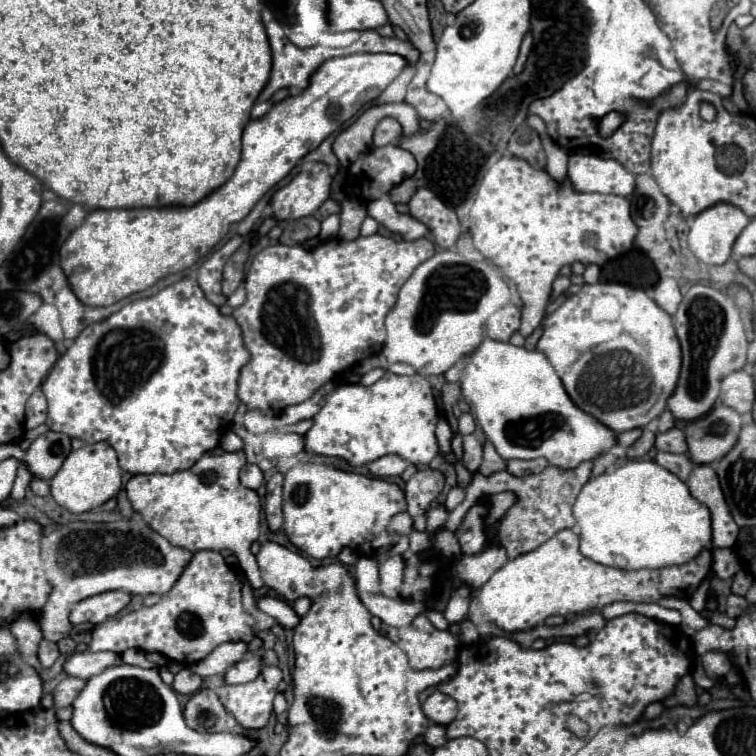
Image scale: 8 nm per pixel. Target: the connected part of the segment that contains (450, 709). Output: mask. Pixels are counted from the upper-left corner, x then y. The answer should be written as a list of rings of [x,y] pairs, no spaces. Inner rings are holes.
[[[434,692],[432,696],[428,696],[428,700],[424,702],[424,714],[436,722],[436,724],[450,724],[456,718],[458,706],[454,702],[454,698],[442,694],[442,692]]]

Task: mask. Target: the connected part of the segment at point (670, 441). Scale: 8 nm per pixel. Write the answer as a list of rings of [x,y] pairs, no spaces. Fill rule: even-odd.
[[[670,428],[668,432],[658,432],[656,434],[656,450],[662,452],[686,452],[686,436],[678,428]]]

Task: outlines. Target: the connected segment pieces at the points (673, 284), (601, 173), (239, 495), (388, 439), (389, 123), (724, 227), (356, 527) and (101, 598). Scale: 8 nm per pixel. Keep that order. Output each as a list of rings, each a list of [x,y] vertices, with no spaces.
[[[664,278],[664,280],[660,280],[660,282],[656,284],[652,296],[654,296],[656,304],[658,304],[662,310],[666,310],[670,316],[676,314],[678,304],[682,302],[680,286],[678,286],[678,282],[672,280],[672,278]]]
[[[574,154],[568,160],[568,178],[576,192],[630,196],[636,188],[634,176],[614,158]]]
[[[214,448],[184,472],[150,476],[138,474],[126,484],[126,492],[134,510],[140,512],[144,520],[170,544],[190,552],[228,548],[236,554],[250,586],[262,588],[264,582],[260,578],[260,570],[254,554],[250,552],[252,542],[260,536],[260,498],[238,480],[244,464],[244,452]]]
[[[386,372],[372,386],[336,386],[324,398],[312,422],[312,428],[306,432],[304,450],[308,454],[344,458],[350,466],[370,464],[386,454],[396,454],[414,466],[422,466],[438,454],[434,436],[438,422],[434,392],[430,382],[420,374],[396,376]]]
[[[384,118],[378,122],[374,132],[374,146],[394,144],[402,136],[402,126],[394,118]]]
[[[716,204],[690,220],[688,246],[706,264],[724,264],[732,256],[734,240],[750,218],[730,204]]]
[[[304,464],[304,466],[296,466],[296,468],[288,470],[284,474],[284,496],[282,498],[284,498],[284,502],[282,502],[282,512],[284,512],[282,530],[284,530],[284,534],[298,550],[302,550],[304,554],[318,558],[318,560],[338,556],[338,552],[344,546],[354,548],[358,554],[370,556],[372,554],[372,546],[370,546],[372,536],[386,530],[388,520],[396,512],[406,510],[404,494],[396,484],[388,484],[384,480],[368,478],[368,476],[354,474],[354,472],[326,468],[322,464]]]
[[[120,590],[86,598],[82,602],[76,602],[70,608],[70,622],[72,626],[86,624],[86,622],[100,624],[108,620],[110,616],[116,616],[128,602],[130,602],[130,594],[120,592]]]

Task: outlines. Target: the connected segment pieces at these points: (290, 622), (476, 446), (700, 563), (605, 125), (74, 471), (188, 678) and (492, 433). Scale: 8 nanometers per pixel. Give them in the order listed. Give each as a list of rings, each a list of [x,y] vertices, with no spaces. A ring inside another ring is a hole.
[[[264,596],[258,600],[258,608],[268,616],[272,616],[284,628],[296,628],[296,624],[300,622],[300,616],[292,610],[292,606],[280,598]]]
[[[464,436],[462,440],[462,464],[470,470],[470,472],[476,472],[480,468],[480,462],[482,462],[482,444],[474,438],[474,436]]]
[[[560,530],[554,534],[548,542],[544,542],[540,548],[522,554],[518,558],[508,560],[494,576],[478,590],[478,604],[490,620],[502,628],[504,632],[518,632],[518,630],[532,630],[540,622],[544,622],[548,616],[566,616],[566,614],[578,614],[588,610],[600,610],[602,606],[608,606],[612,602],[658,602],[664,596],[676,596],[682,600],[690,600],[700,582],[710,574],[712,566],[712,550],[702,550],[698,558],[682,564],[682,566],[668,566],[658,570],[620,570],[620,568],[608,568],[602,564],[592,562],[590,558],[582,556],[578,550],[578,534],[574,530]]]
[[[618,112],[606,114],[606,116],[600,120],[600,134],[602,134],[602,136],[610,136],[610,134],[622,124],[622,120],[624,120],[624,116],[618,114]]]
[[[96,442],[96,444],[86,444],[80,450],[70,452],[62,468],[58,470],[58,474],[50,480],[50,488],[52,488],[54,500],[62,508],[74,514],[82,514],[82,512],[100,508],[104,502],[114,498],[118,490],[122,488],[122,470],[118,466],[114,448],[106,442]]]
[[[182,666],[182,670],[176,674],[172,682],[172,690],[178,694],[194,694],[196,690],[200,690],[200,686],[202,686],[202,678],[194,674],[188,666]]]
[[[484,338],[458,366],[462,370],[462,396],[474,408],[486,438],[506,460],[544,456],[560,468],[576,468],[580,462],[592,460],[598,452],[616,444],[612,430],[572,404],[548,358],[538,350]]]

